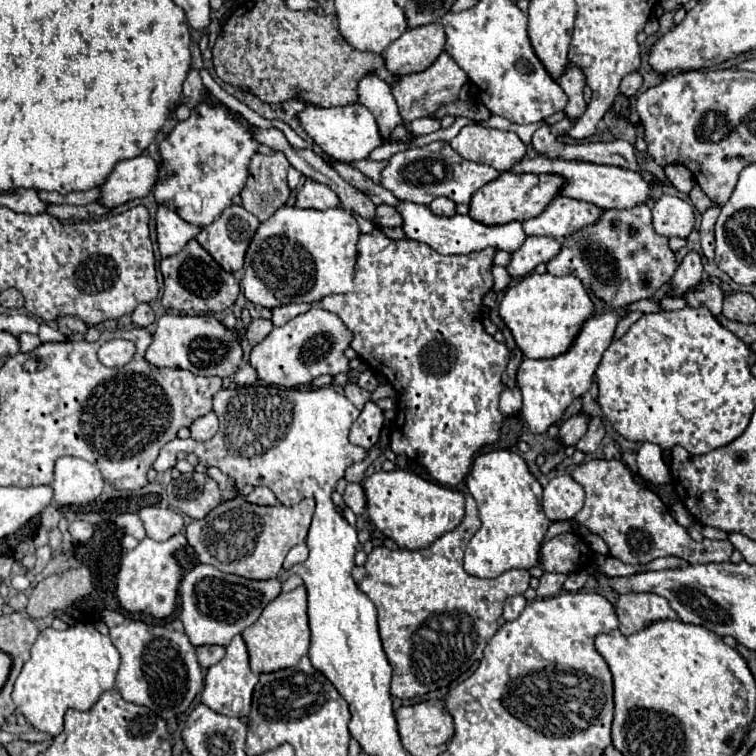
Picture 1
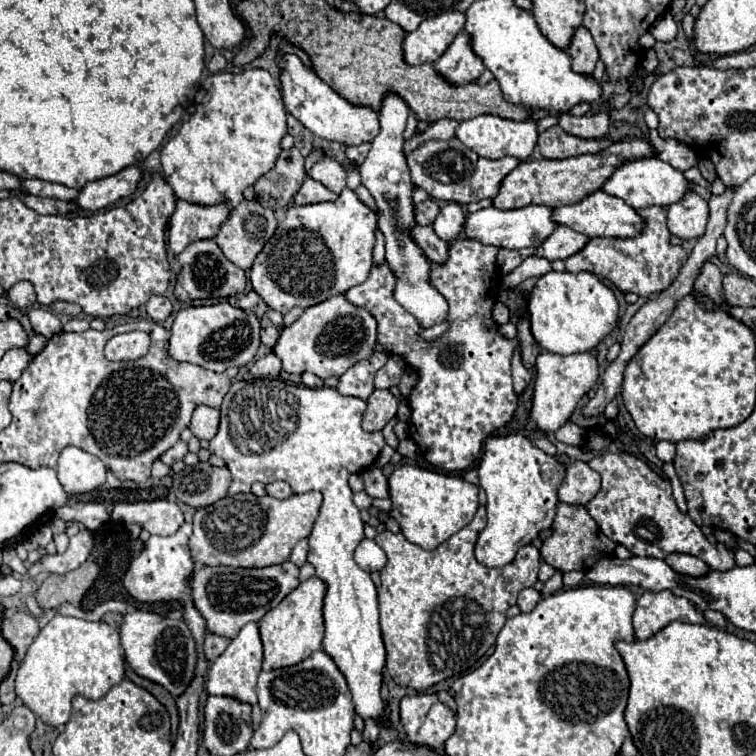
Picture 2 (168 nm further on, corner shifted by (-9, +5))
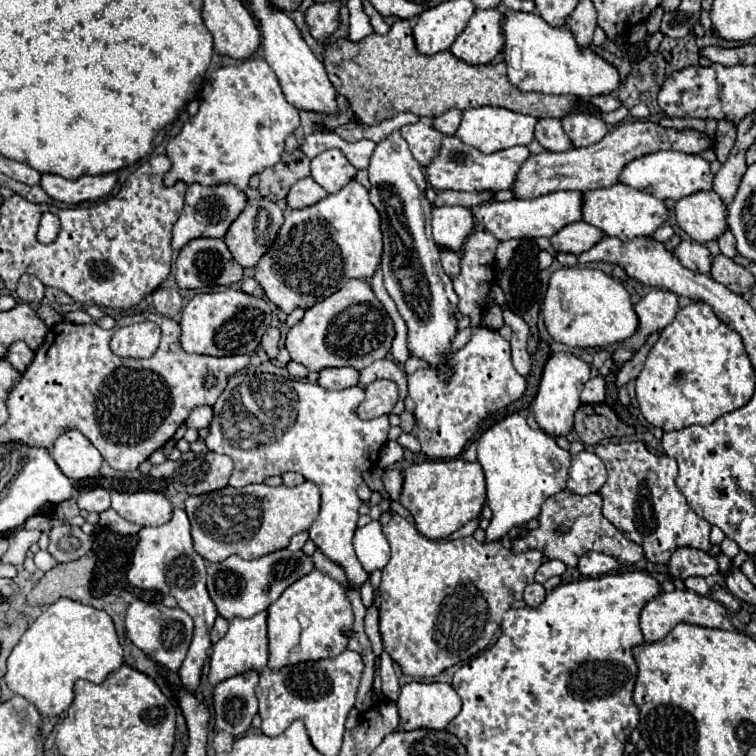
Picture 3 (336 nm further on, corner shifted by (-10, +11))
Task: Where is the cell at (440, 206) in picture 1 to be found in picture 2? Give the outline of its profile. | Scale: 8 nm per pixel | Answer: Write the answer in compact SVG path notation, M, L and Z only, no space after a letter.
M449 202L449 204L445 204L445 206L441 208L439 216L435 218L433 230L435 230L435 234L437 234L441 240L453 242L453 240L461 234L463 222L465 222L465 214L463 214L461 206L455 204L455 202Z

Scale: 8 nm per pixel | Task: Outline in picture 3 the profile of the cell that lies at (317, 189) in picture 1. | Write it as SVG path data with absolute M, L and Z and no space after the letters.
M302 178L292 186L286 200L288 200L290 208L306 208L326 196L328 196L328 192L318 182L314 182L312 178Z

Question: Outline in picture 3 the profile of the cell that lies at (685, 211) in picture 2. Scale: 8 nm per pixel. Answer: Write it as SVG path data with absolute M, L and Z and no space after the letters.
M696 192L680 198L674 208L678 226L696 242L716 240L726 226L726 206L716 192Z

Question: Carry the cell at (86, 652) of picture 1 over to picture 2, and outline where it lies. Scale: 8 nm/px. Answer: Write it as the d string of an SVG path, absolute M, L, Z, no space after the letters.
M55 614L45 628L41 628L39 636L29 646L23 662L19 664L19 672L15 678L15 694L23 700L27 708L31 708L45 724L63 726L69 720L71 700L75 694L83 694L91 700L99 700L107 694L107 690L119 684L125 676L125 662L119 644L119 632L106 622L87 622L73 616Z

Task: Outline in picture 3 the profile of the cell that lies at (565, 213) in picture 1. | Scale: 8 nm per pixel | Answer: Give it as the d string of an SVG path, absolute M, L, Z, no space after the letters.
M614 184L610 188L600 188L586 192L582 198L582 220L600 228L606 236L616 236L620 240L632 240L636 236L650 236L668 220L668 210L664 200L654 198L648 192L634 190L624 184Z

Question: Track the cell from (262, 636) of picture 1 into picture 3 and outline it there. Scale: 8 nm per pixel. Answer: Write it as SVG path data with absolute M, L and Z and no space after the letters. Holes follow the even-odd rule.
M312 570L310 574L302 576L292 586L288 586L282 592L282 596L268 608L268 640L270 640L268 668L280 670L286 664L338 656L348 644L348 638L342 636L342 630L352 628L352 622L354 622L354 616L352 616L350 600L346 598L346 590L342 588L342 584L330 578L328 574L322 574L320 570ZM302 616L306 616L308 622L316 620L314 616L328 616L328 630L324 630L322 626L322 640L316 638L316 642L312 644L314 648L302 646L302 624L300 624Z

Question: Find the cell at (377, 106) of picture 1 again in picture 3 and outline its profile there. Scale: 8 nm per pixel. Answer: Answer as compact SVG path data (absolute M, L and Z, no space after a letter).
M398 130L376 144L374 154L370 156L368 174L372 184L370 202L380 214L380 228L384 236L384 252L380 262L384 272L384 288L396 302L400 316L406 320L410 354L424 358L432 364L432 368L440 368L442 356L448 354L450 340L458 332L458 296L448 274L440 266L438 248L432 238L432 208L424 194L426 176Z

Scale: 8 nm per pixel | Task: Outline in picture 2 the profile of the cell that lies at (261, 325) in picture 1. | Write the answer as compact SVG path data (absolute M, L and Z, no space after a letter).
M267 326L261 330L261 342L267 346L267 348L273 348L275 342L277 342L279 334L277 334L277 328L275 326Z

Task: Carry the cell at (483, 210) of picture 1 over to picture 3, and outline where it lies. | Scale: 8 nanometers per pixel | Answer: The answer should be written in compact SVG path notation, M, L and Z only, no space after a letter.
M638 120L638 122L624 122L618 124L612 132L608 132L600 142L586 146L586 148L572 148L566 152L540 152L530 156L522 168L516 174L512 192L516 198L538 198L542 194L558 192L558 190L578 190L578 192L588 192L588 190L598 190L598 188L608 188L618 182L618 176L622 168L646 154L654 154L658 150L680 150L680 152L690 152L690 154L700 154L702 150L710 148L712 142L694 132L694 130L672 130L672 128L662 128L650 120Z

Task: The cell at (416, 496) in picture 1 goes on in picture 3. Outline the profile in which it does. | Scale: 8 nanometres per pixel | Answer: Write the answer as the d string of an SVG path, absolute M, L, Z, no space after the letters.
M462 458L454 460L426 460L406 468L404 486L400 494L400 504L414 516L416 530L430 540L448 538L466 522L478 518L484 500L484 472L478 462L466 462Z

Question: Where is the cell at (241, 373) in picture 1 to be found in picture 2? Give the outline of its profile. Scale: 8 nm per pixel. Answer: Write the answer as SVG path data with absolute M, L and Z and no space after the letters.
M271 352L265 358L259 358L251 370L249 370L255 378L277 378L281 372L281 360Z

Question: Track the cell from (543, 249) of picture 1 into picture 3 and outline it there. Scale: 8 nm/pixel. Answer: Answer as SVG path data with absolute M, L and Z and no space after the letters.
M572 222L568 226L564 226L562 230L558 230L552 238L550 238L550 244L554 246L556 252L570 252L570 254L582 254L586 250L590 250L604 234L586 224L586 222Z

